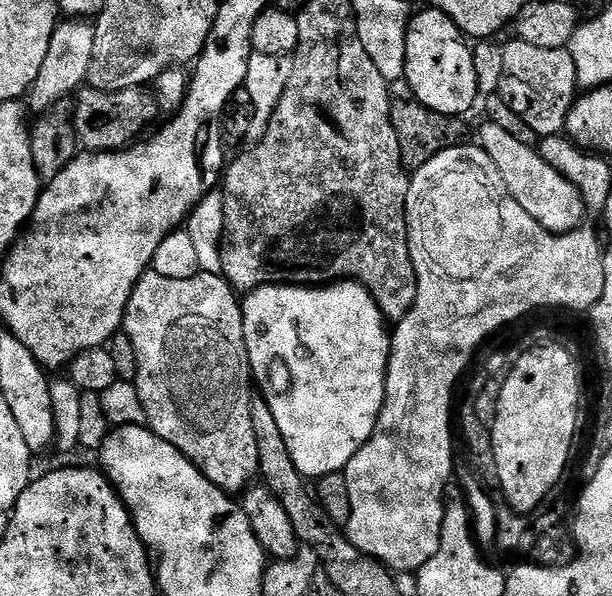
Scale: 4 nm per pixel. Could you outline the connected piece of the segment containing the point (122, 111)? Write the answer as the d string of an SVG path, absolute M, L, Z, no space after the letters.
M91 86L80 88L73 99L72 121L75 136L88 152L118 152L132 144L157 117L159 102L152 90L139 86L125 91L97 91Z

